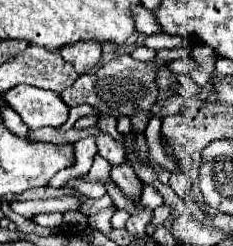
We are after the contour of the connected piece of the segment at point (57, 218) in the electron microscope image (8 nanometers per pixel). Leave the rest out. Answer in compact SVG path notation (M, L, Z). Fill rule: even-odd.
M45 213L45 215L37 215L33 221L43 227L59 227L63 221L63 215L61 213Z

